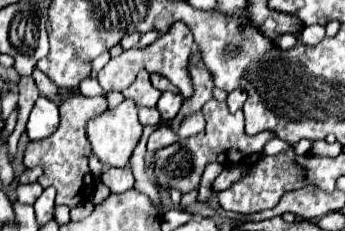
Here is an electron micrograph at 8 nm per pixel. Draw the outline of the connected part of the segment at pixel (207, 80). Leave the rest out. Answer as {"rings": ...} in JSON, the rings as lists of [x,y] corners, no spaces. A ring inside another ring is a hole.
{"rings":[[[190,65],[190,77],[194,81],[194,95],[190,101],[184,101],[182,109],[180,109],[180,115],[174,119],[174,121],[162,121],[156,127],[160,125],[168,125],[168,127],[178,127],[178,121],[182,121],[182,117],[186,113],[196,113],[202,109],[202,105],[206,101],[212,99],[212,89],[214,89],[214,81],[212,81],[212,73],[202,65]]]}

